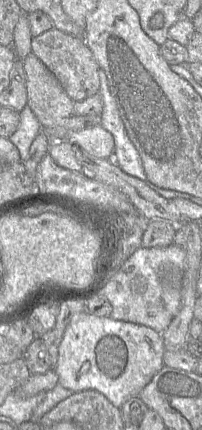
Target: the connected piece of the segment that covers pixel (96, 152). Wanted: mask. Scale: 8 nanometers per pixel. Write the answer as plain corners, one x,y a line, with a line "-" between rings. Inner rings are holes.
101,125
71,134
67,141
100,159
113,159
115,142
112,134

